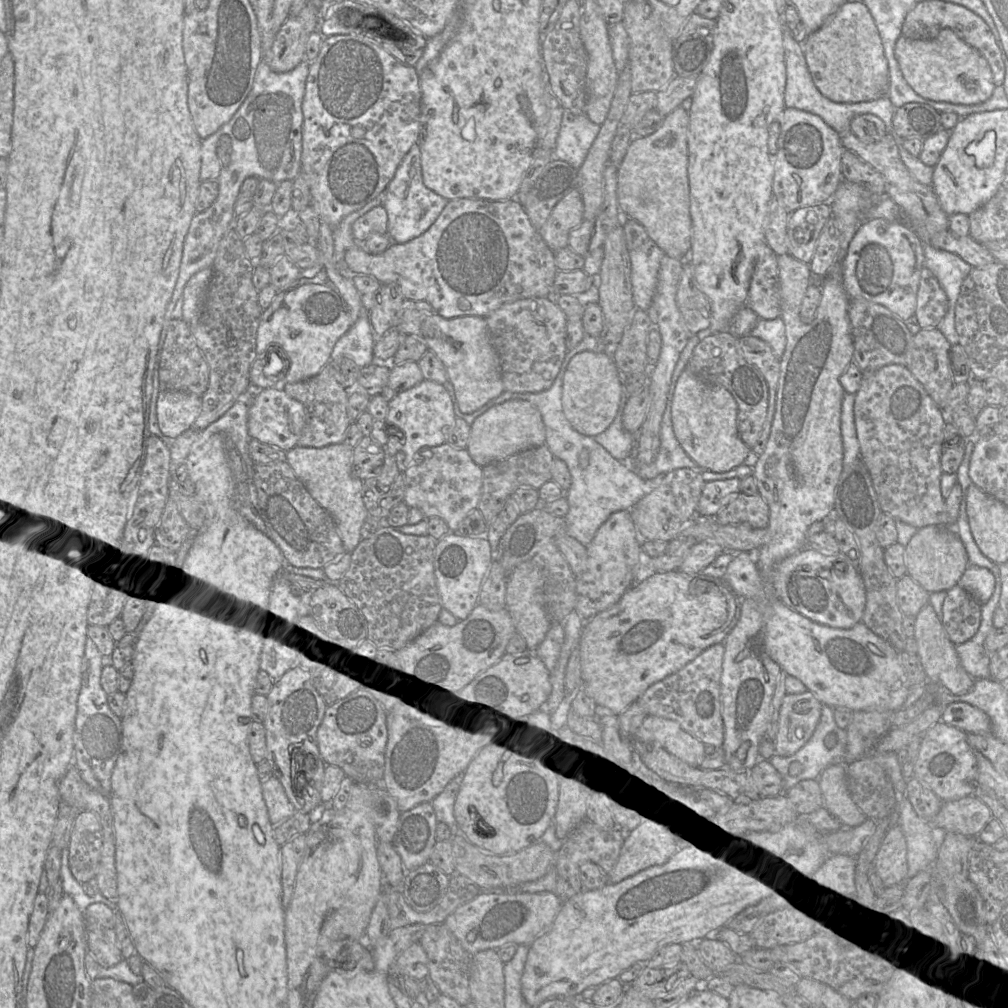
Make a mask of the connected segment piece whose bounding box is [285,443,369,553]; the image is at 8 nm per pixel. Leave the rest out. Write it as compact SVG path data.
M344 443L320 448L295 446L285 452L285 461L295 476L334 519L347 553L353 552L362 540L361 528L369 516L362 497L363 480L357 478L352 471L352 455L353 447Z

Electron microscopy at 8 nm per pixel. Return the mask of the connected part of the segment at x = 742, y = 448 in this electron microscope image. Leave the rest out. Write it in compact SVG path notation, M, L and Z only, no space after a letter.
M689 368L680 374L672 399L672 427L680 446L698 466L723 473L744 463L751 448L739 436L737 414L738 405L726 388L703 380Z

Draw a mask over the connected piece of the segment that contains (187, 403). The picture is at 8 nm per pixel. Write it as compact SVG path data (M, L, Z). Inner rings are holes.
M160 390L156 397L155 416L158 430L164 443L170 443L188 430L201 410L198 396Z

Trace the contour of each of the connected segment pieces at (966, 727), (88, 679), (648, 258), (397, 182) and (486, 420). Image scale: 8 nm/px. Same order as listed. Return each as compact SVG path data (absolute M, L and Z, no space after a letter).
M966 702L949 704L941 716L942 721L966 733L991 734L990 717L981 709Z
M88 636L83 660L82 685L77 703L72 764L78 769L86 784L109 796L112 773L123 750L125 730L124 715L118 715L114 711L101 684L102 669L108 659Z
M649 238L636 250L629 250L631 263L632 294L636 308L646 311L658 283L660 261L665 255L662 249Z
M414 144L400 163L383 193L383 207L387 212L388 234L395 243L406 243L423 234L436 221L448 200L428 189L422 179L421 153Z
M512 399L494 405L472 422L466 450L482 468L523 450L539 447L545 440L545 426L539 410L526 400Z

